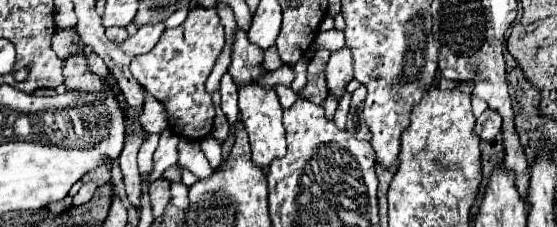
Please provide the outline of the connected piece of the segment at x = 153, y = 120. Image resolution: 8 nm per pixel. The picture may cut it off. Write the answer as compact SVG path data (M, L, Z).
M145 93L145 111L143 111L141 123L147 129L147 133L161 133L167 127L165 107L157 105L149 93Z

